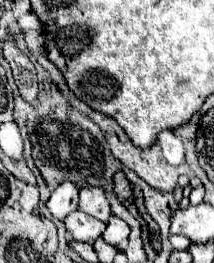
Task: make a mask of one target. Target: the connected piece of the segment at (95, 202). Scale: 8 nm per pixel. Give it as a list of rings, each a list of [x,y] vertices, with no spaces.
[[[85,186],[81,188],[79,192],[79,210],[107,222],[111,218],[111,206],[109,206],[109,200],[105,196],[105,190],[103,188],[95,188],[95,186]]]

